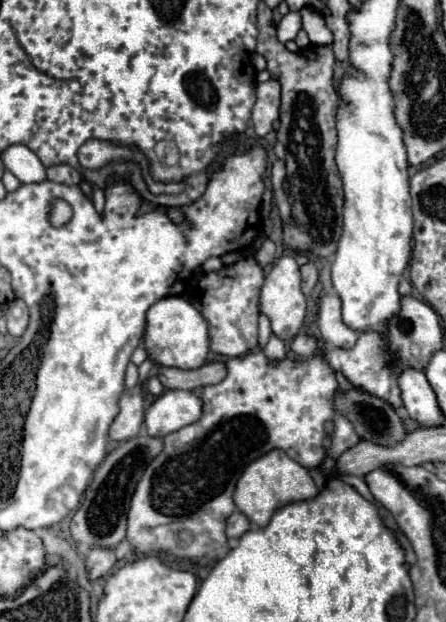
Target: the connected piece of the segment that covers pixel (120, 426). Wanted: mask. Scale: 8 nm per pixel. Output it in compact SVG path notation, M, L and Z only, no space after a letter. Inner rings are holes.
M141 382L135 388L129 388L119 398L119 414L109 428L109 438L115 442L135 438L143 422L143 390Z

